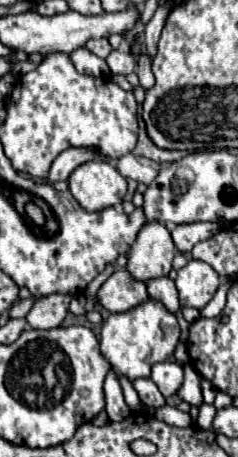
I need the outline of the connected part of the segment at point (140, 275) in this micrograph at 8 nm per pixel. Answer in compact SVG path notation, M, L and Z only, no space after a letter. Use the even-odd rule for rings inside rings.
M152 222L138 232L138 238L130 248L126 270L134 276L134 280L142 282L168 276L174 254L176 248L168 228L160 222Z

